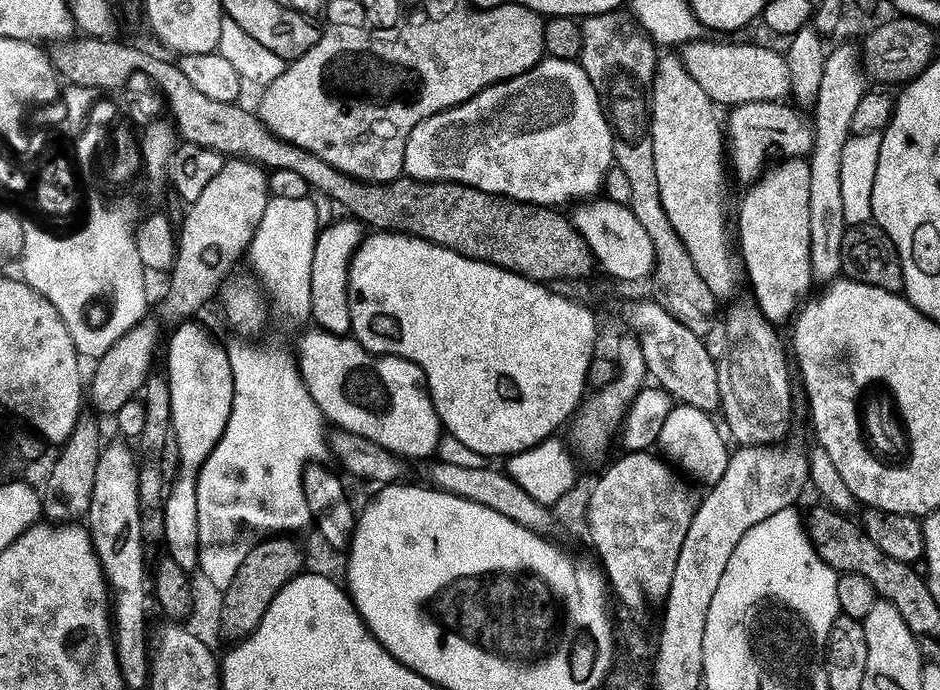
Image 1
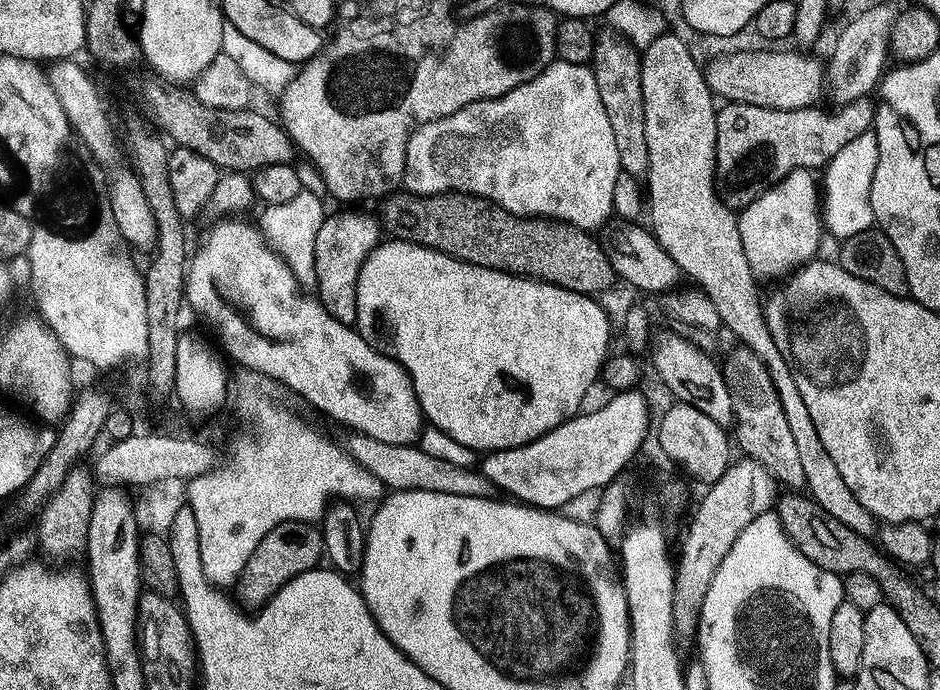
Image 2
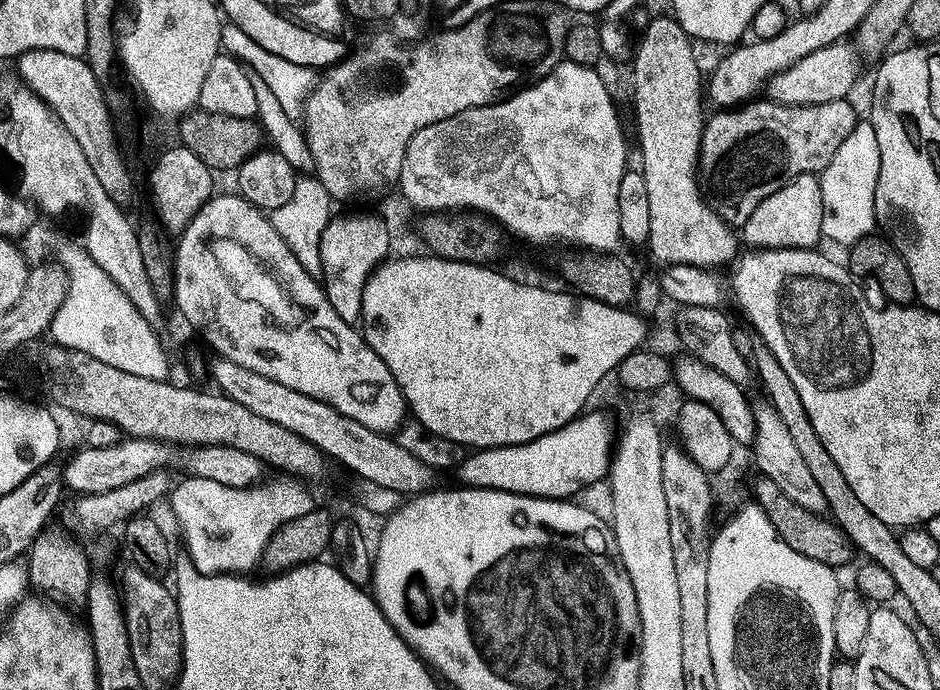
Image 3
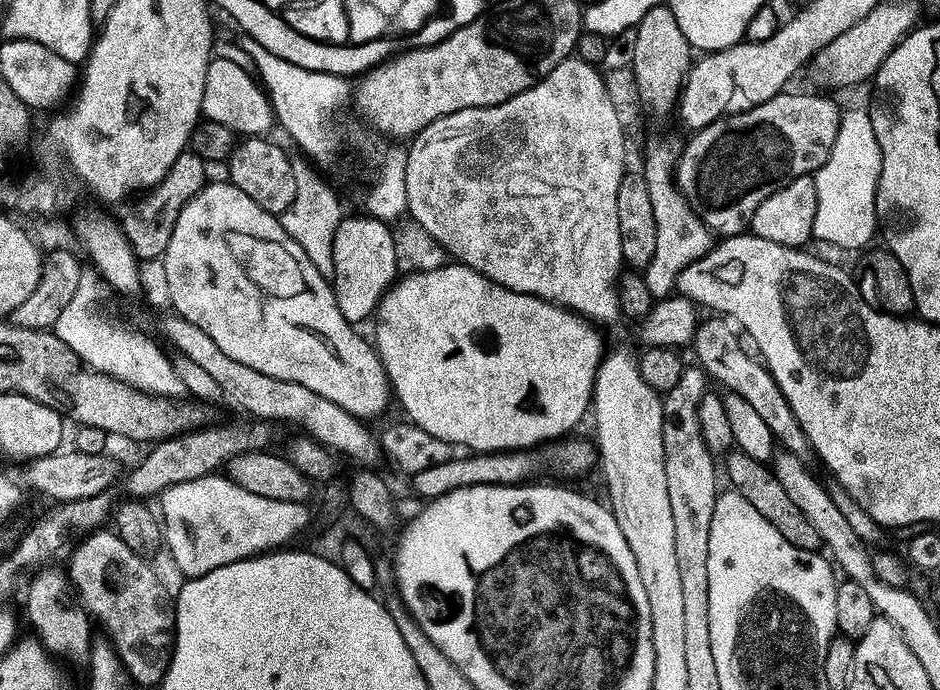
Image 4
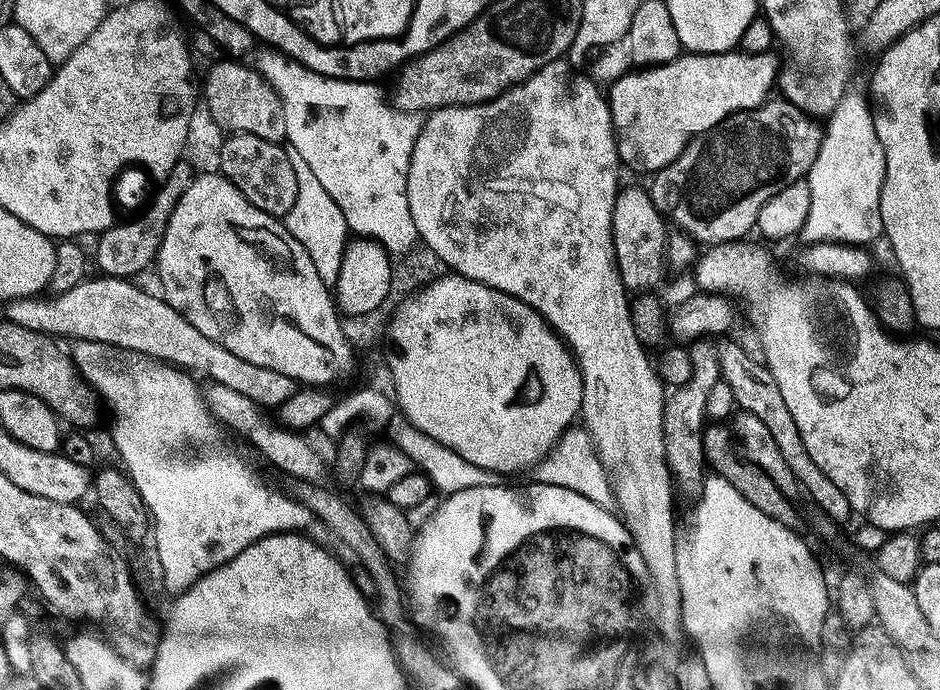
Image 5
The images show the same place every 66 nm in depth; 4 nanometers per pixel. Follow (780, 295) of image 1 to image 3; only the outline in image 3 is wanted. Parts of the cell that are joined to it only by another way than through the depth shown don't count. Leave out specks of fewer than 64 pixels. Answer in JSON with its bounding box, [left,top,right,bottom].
[742,172,822,249]

